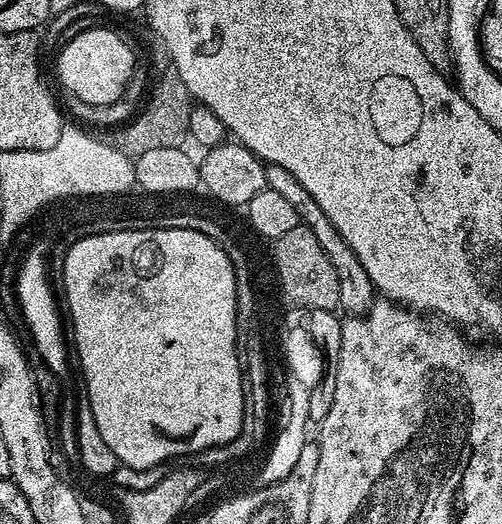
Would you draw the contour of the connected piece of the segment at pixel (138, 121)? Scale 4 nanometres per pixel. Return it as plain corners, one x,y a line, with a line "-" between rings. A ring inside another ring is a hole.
167,69
167,72
156,81
155,88
153,87
154,83
142,104
143,112
139,116
136,114
130,121
124,122
116,130
120,131
116,133
115,139
113,138
113,146
128,157
150,153
152,149
183,147
188,142
187,131
193,100
185,89
185,81
181,81
181,77
175,70

